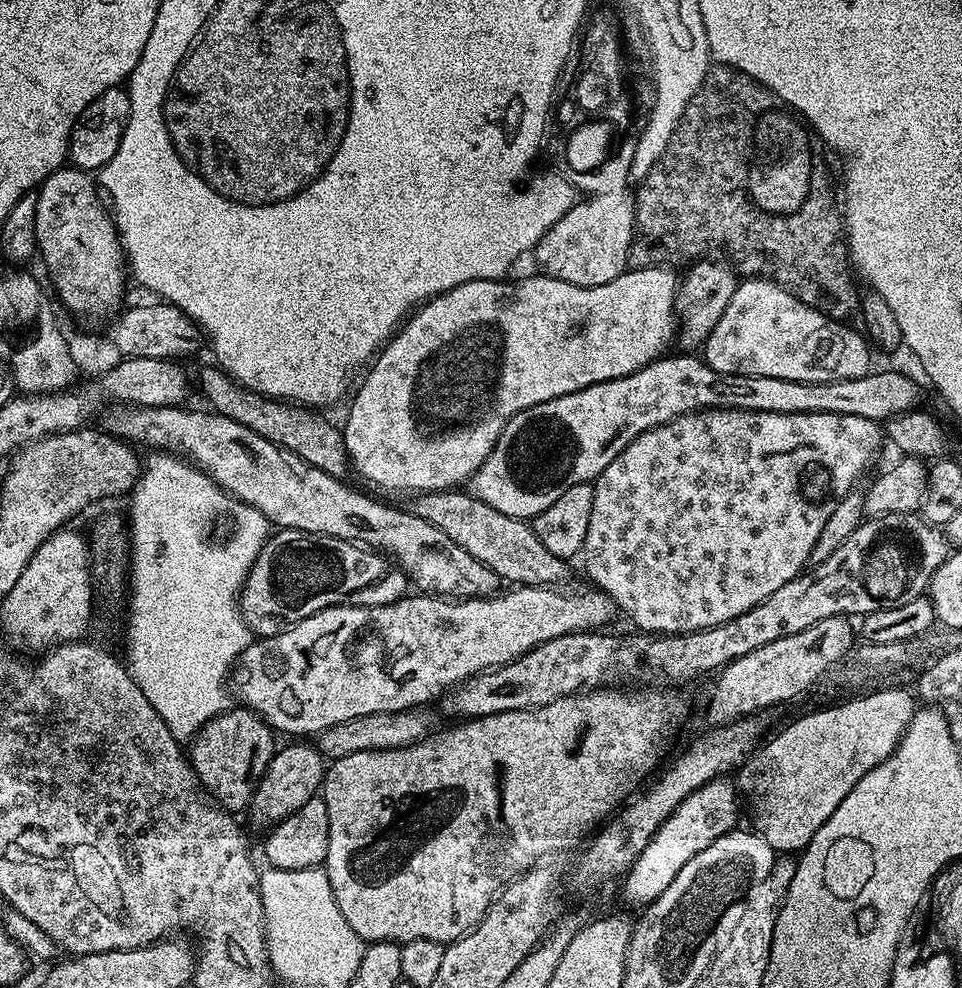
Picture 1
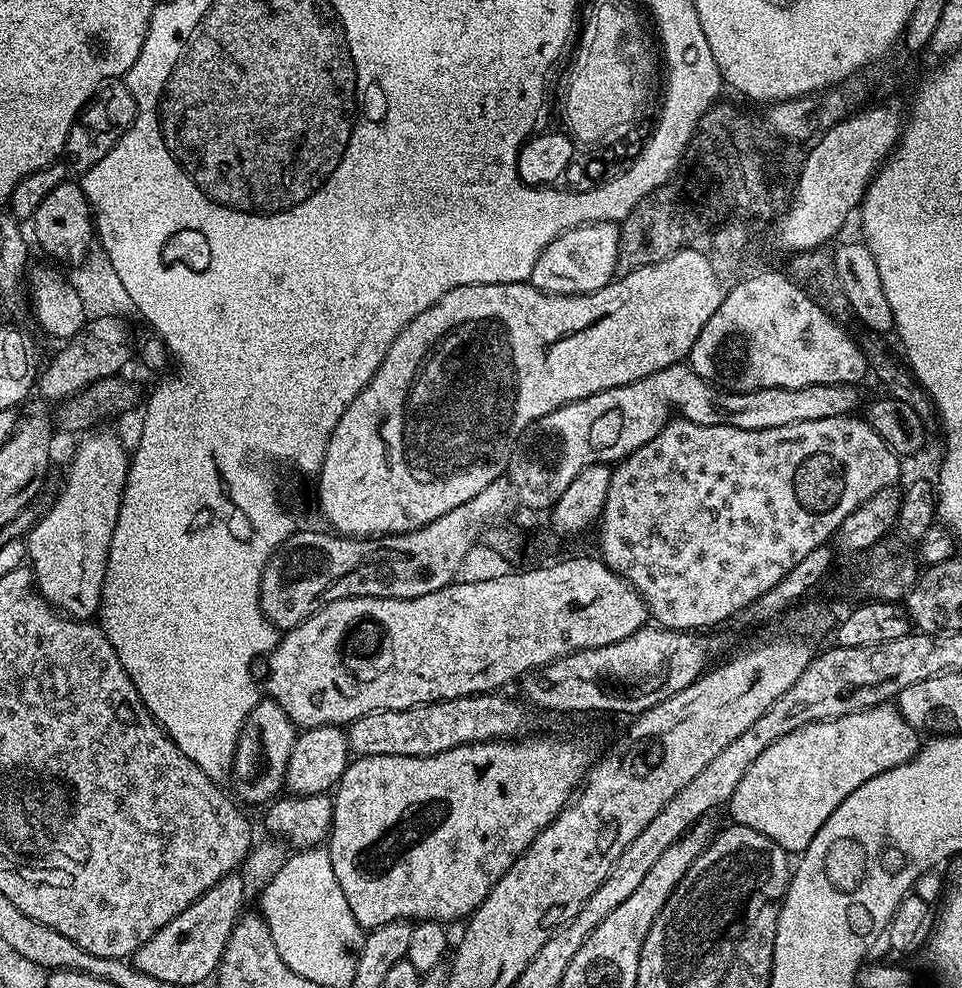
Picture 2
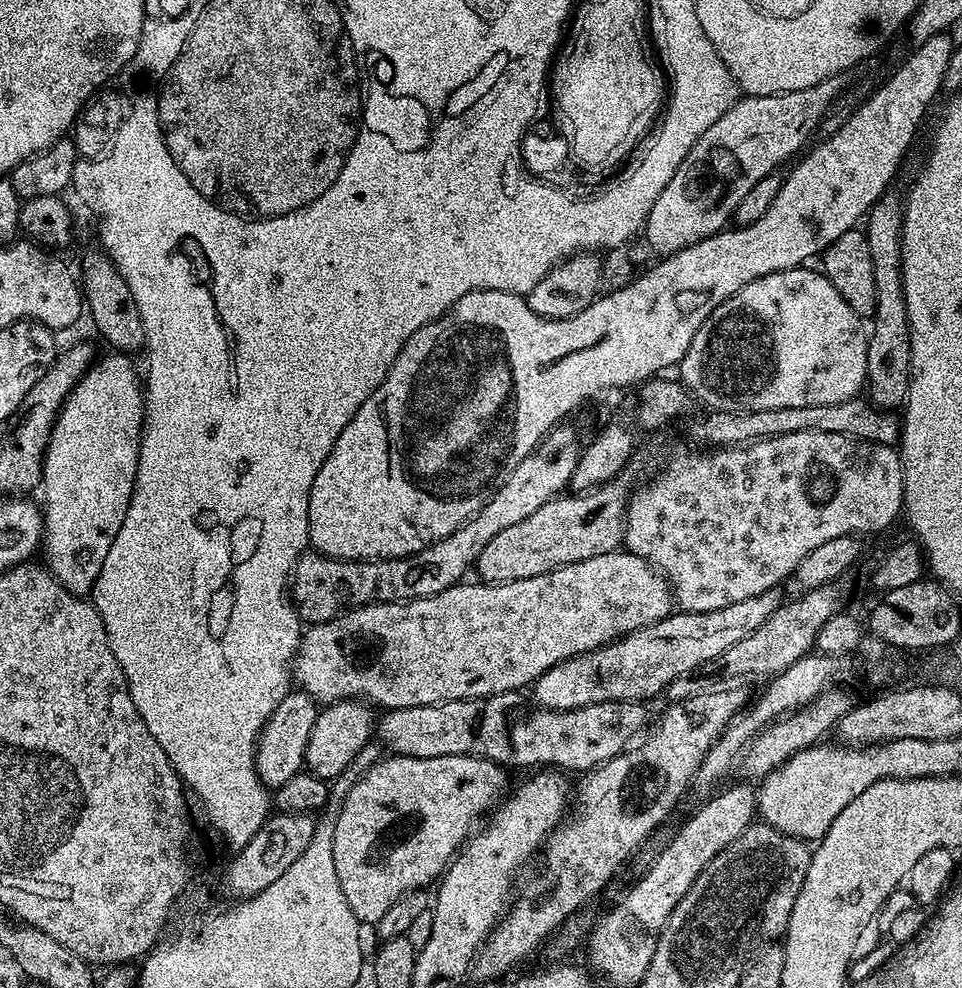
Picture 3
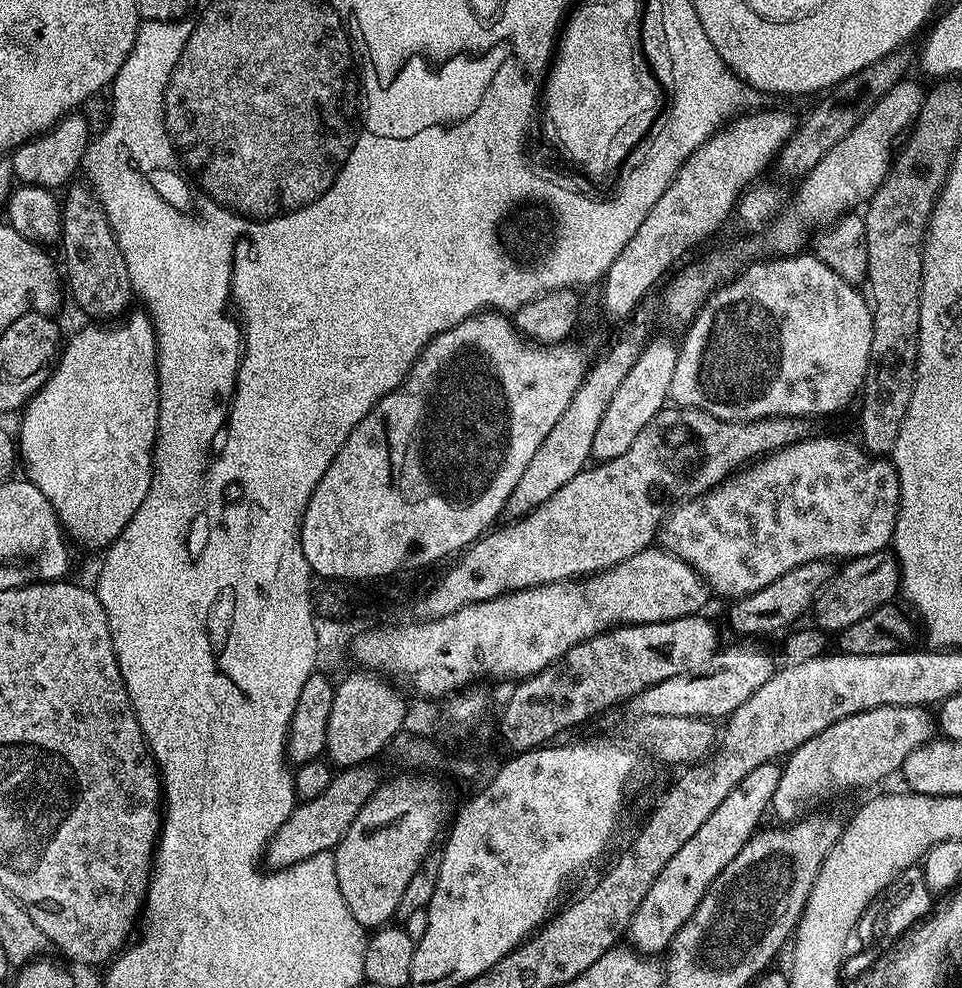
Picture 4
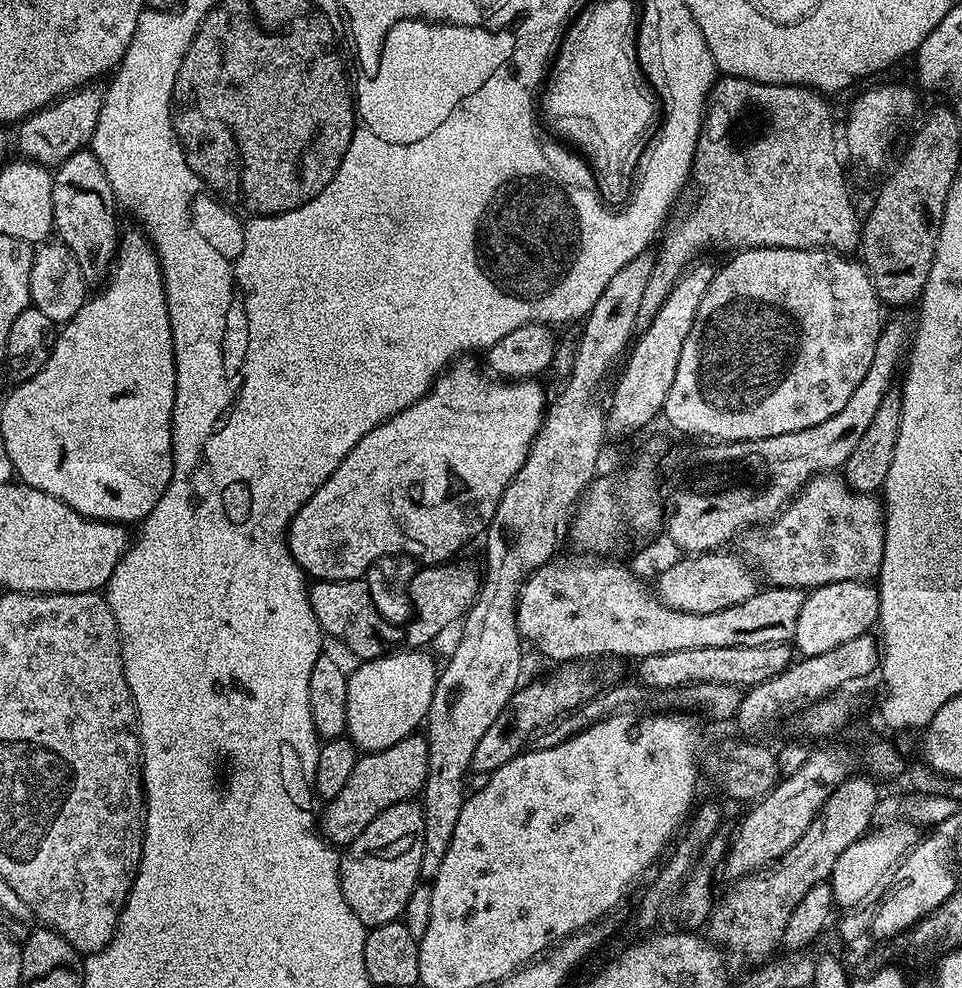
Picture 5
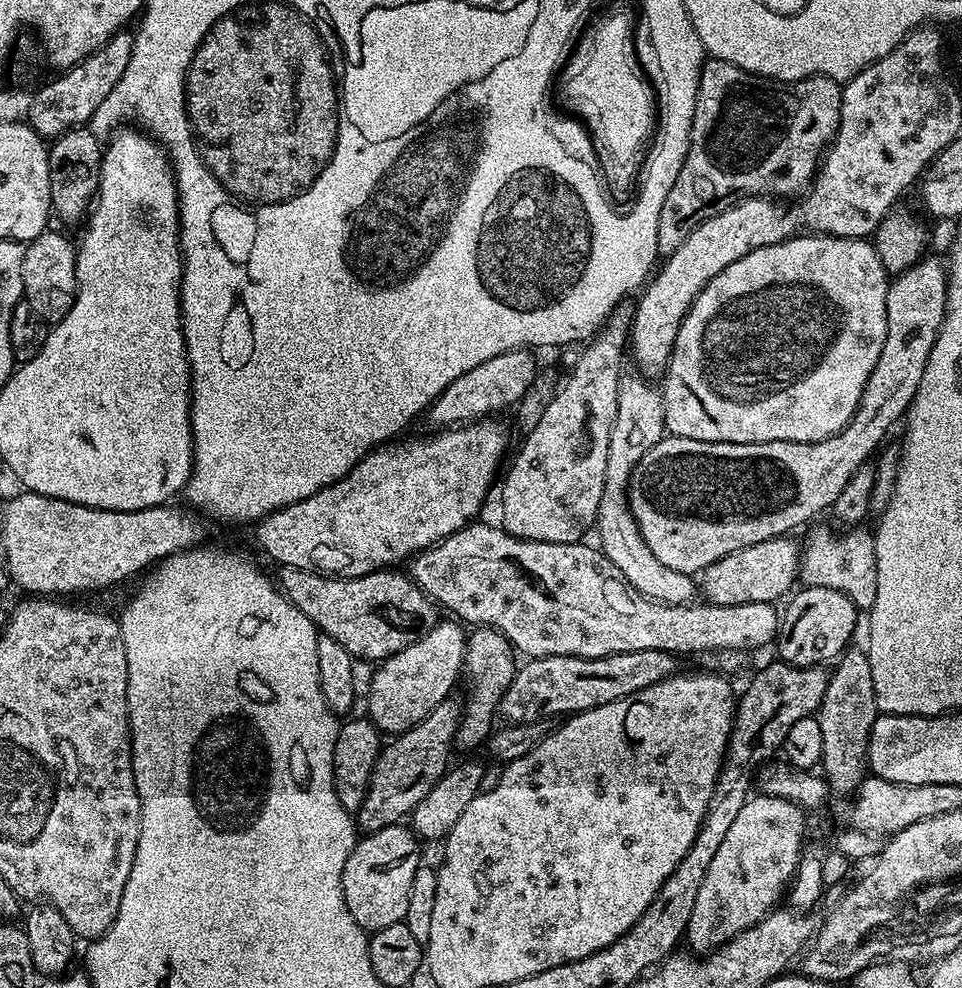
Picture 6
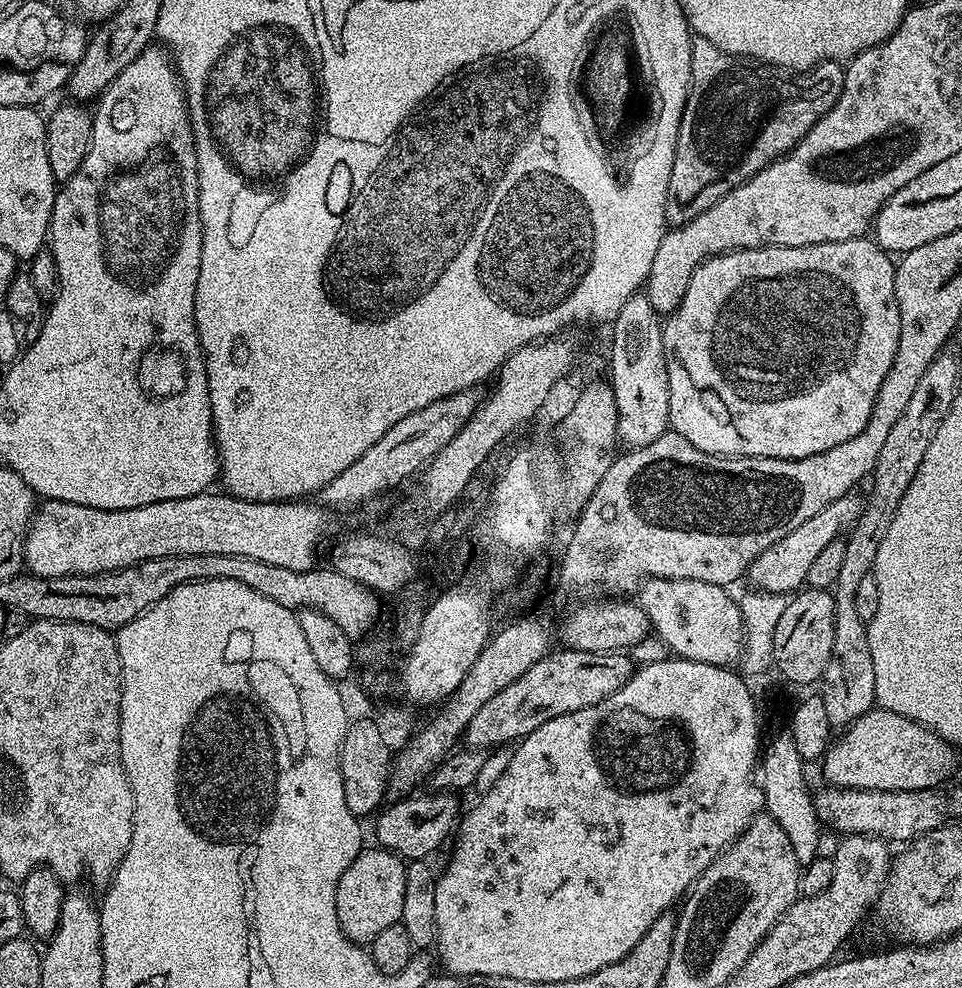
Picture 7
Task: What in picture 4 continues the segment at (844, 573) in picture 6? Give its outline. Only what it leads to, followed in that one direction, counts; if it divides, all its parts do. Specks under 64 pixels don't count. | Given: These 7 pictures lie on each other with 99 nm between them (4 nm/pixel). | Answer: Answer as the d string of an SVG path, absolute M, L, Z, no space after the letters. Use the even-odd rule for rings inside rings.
M809 438L803 440L801 444L791 444L789 448L784 448L781 452L773 452L772 455L763 457L751 466L737 471L731 478L716 485L712 491L705 492L703 496L685 499L679 506L673 507L668 519L662 525L663 547L667 551L673 552L678 558L685 560L708 583L709 589L715 595L717 592L720 596L732 596L731 598L748 596L752 592L762 590L766 586L770 586L770 582L782 578L782 574L808 562L828 560L833 558L832 556L837 556L840 562L847 562L855 560L858 556L885 551L892 543L896 515L900 509L900 483L896 469L887 459L873 458L865 454L855 443L847 444L844 440L832 438L816 439Z

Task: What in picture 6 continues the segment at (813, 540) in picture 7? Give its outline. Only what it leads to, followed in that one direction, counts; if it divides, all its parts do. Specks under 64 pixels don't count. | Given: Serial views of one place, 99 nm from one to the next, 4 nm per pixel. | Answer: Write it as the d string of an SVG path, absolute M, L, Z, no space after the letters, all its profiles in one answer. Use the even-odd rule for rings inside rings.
M791 535L775 536L766 542L746 546L734 554L726 554L726 558L705 568L698 580L699 587L700 584L704 587L703 599L710 604L738 606L746 602L770 604L779 601L779 596L787 597L788 587L797 583L802 555L792 539Z

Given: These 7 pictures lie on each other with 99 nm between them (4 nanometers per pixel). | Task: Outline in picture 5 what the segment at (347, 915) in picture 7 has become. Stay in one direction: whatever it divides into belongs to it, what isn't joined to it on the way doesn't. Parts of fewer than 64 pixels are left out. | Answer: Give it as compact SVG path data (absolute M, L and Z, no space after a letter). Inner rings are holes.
M403 800L378 814L352 844L343 849L340 861L342 894L365 926L400 920L408 899L421 879L422 850L418 846L424 831L424 813L419 803Z

